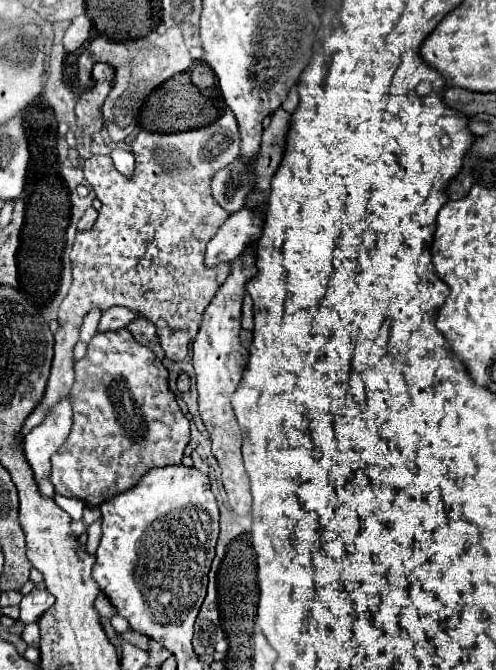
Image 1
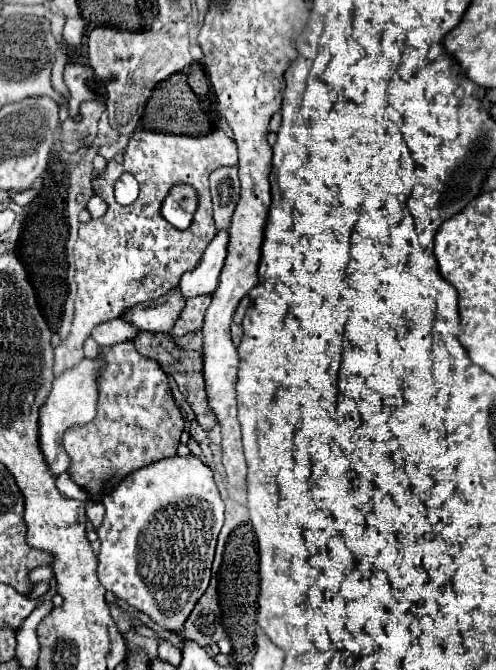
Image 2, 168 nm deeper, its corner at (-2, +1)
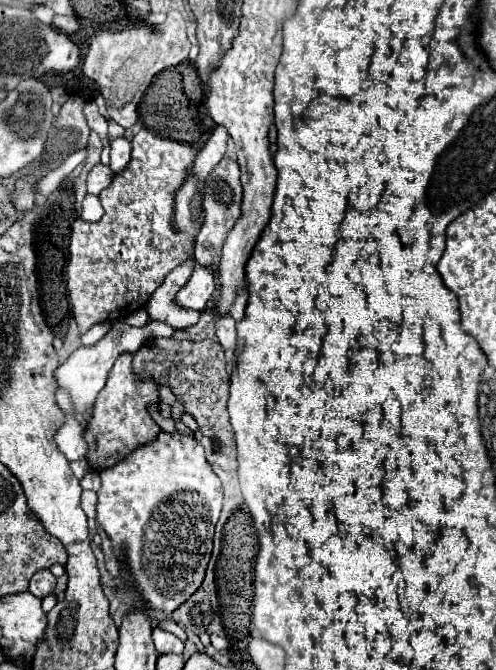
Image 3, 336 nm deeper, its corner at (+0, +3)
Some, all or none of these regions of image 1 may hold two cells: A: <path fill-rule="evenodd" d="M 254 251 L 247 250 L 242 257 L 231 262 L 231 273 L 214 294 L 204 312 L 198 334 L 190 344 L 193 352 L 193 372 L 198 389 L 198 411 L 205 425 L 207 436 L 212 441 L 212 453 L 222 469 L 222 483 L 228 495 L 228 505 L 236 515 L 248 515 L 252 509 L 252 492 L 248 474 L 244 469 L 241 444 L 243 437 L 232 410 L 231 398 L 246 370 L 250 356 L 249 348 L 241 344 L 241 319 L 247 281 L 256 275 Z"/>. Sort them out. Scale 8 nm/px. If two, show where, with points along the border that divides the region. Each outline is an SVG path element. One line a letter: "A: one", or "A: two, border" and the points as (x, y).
A: one

